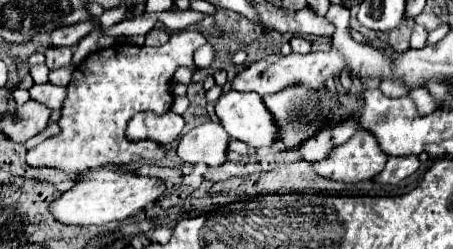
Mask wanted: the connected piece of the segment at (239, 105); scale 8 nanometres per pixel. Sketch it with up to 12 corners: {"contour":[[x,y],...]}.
{"contour":[[225,92],[215,114],[251,148],[277,142],[277,124],[255,92]]}

